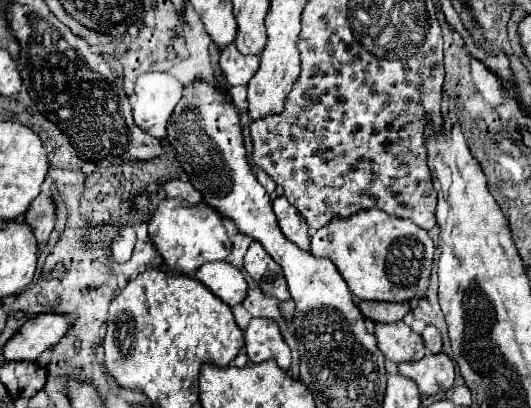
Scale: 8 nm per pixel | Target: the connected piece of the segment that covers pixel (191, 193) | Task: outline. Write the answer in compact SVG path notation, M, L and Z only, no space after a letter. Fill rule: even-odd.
M169 180L169 182L165 182L163 190L167 192L167 196L171 196L171 198L179 196L179 198L183 198L189 204L199 204L201 202L201 194L191 184L181 182L181 180Z

